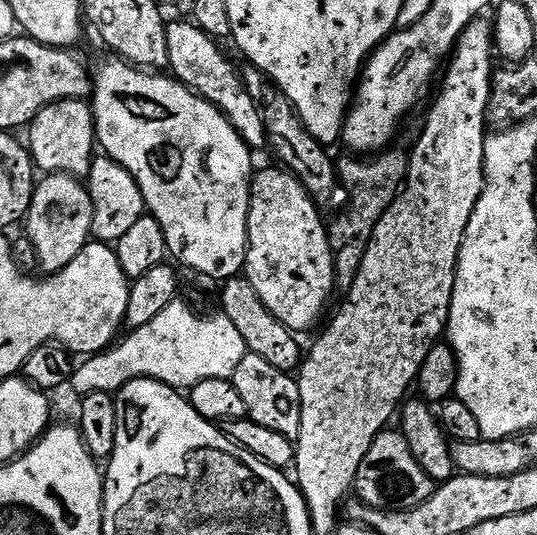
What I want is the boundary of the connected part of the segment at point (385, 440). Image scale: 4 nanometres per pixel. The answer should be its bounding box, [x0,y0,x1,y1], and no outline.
[355,430,434,512]

